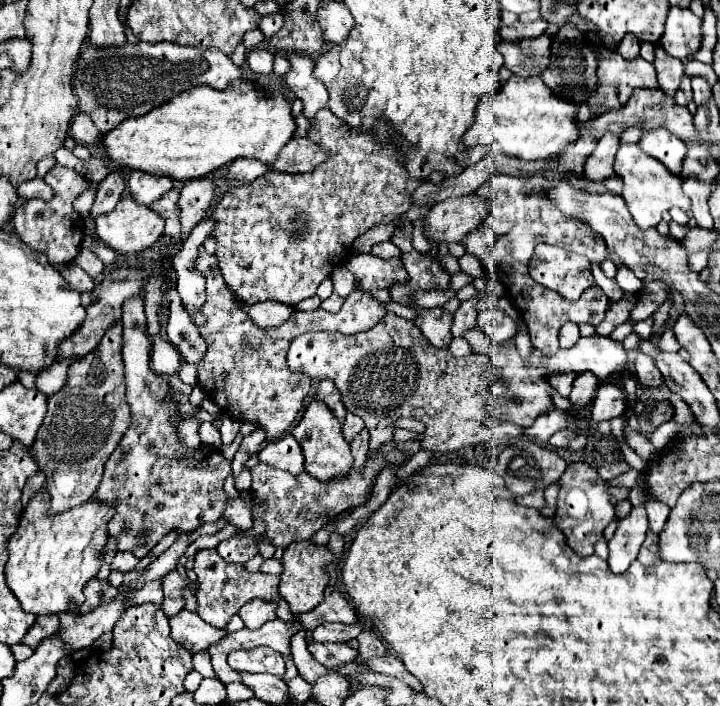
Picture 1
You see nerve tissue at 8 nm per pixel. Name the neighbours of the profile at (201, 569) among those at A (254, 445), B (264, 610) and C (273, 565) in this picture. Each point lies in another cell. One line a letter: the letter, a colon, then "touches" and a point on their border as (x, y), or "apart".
A: apart
B: touches (253, 599)
C: touches (269, 573)

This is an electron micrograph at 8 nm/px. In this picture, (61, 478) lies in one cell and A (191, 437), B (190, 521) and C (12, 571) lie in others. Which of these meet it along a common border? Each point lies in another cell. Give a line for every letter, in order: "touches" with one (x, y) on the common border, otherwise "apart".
A: apart
B: touches (128, 405)
C: touches (62, 512)

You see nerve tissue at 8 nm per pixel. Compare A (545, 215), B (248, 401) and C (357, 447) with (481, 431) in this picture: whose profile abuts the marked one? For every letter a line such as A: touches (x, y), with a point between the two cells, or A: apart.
A: apart
B: touches (326, 331)
C: touches (369, 439)

